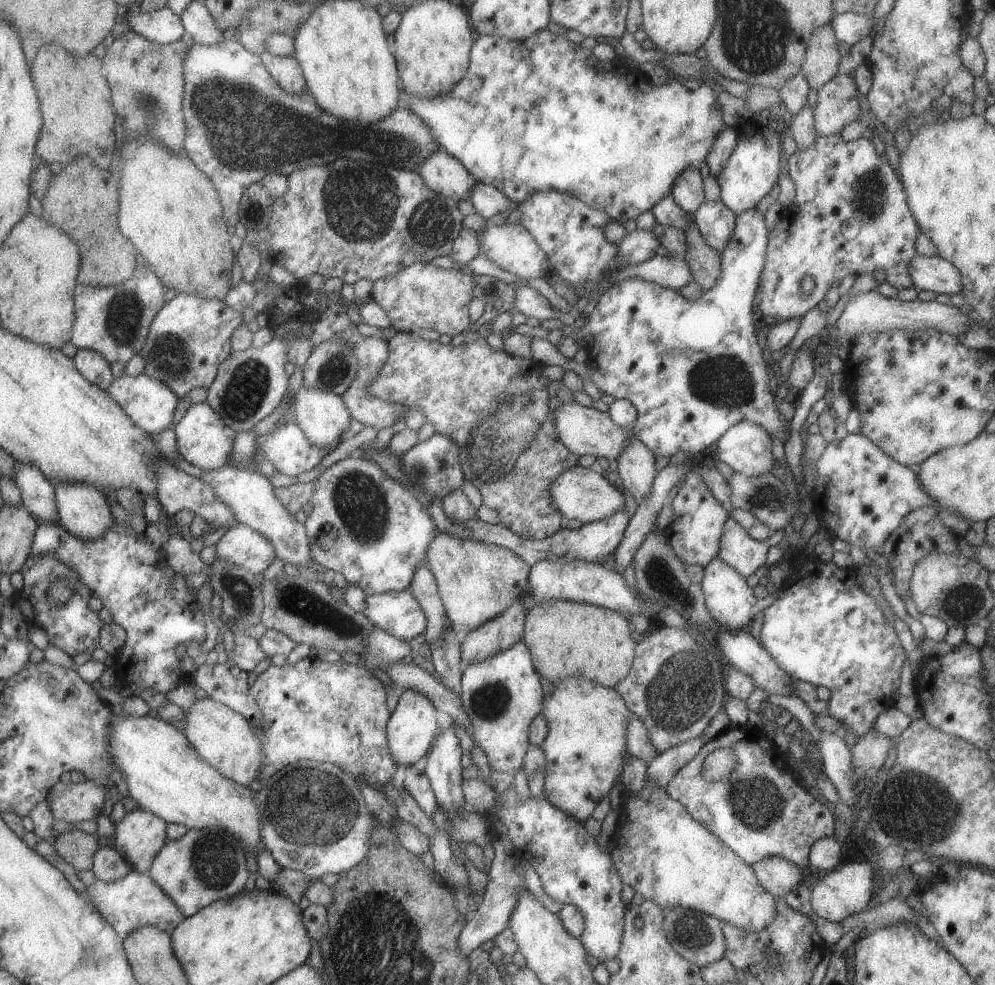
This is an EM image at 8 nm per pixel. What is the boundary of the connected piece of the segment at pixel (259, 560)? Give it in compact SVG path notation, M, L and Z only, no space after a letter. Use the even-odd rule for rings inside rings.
M237 523L237 526L228 528L215 544L215 557L259 574L273 562L275 553L265 536Z

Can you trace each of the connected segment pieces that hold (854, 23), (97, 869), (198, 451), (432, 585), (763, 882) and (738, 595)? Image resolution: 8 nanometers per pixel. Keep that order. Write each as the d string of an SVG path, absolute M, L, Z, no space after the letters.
M851 12L836 14L830 22L835 38L847 46L863 40L869 34L872 24L869 16Z
M99 847L93 854L91 870L97 880L115 882L127 876L133 868L120 854L109 847Z
M199 402L186 408L182 418L174 424L176 450L185 462L193 464L202 470L217 470L225 464L230 464L231 448L235 432L229 428L219 415L207 403Z
M417 566L409 584L409 592L419 603L426 618L426 627L423 632L428 645L435 644L443 638L443 632L451 627L451 622L445 616L445 610L439 598L435 578L426 566Z
M780 856L763 858L750 866L757 878L757 884L775 899L783 899L799 884L806 884L809 874Z
M715 557L707 566L704 566L703 577L701 579L701 590L705 600L707 612L713 616L717 625L729 632L737 632L745 629L755 614L767 611L776 598L776 591L767 594L764 598L756 598L753 589L745 583L746 577L739 576L728 564L725 564L719 557Z

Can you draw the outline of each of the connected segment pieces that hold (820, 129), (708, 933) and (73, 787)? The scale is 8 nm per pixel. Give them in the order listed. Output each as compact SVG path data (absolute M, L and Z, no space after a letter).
M836 74L816 92L813 110L817 135L837 135L848 122L857 121L859 104L852 75Z
M681 907L671 908L669 912L665 912L662 916L663 932L665 932L667 940L669 940L669 946L681 958L701 968L724 958L725 952L727 952L727 944L725 938L723 938L721 921L718 918Z
M86 778L79 784L59 781L50 788L45 801L55 820L73 825L97 818L106 799L107 790Z

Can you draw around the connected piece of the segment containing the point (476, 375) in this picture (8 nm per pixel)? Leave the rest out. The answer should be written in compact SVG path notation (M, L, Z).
M395 331L386 343L387 360L365 390L386 403L401 403L407 408L421 410L426 422L434 426L435 433L455 444L463 478L479 490L482 505L495 510L504 527L533 540L543 540L557 532L562 516L551 500L549 484L559 472L577 466L580 456L569 452L559 442L553 426L553 411L547 405L550 381L542 374L543 365L531 358L513 356L503 349L496 351L481 337L470 344L452 346L424 340L411 332Z

